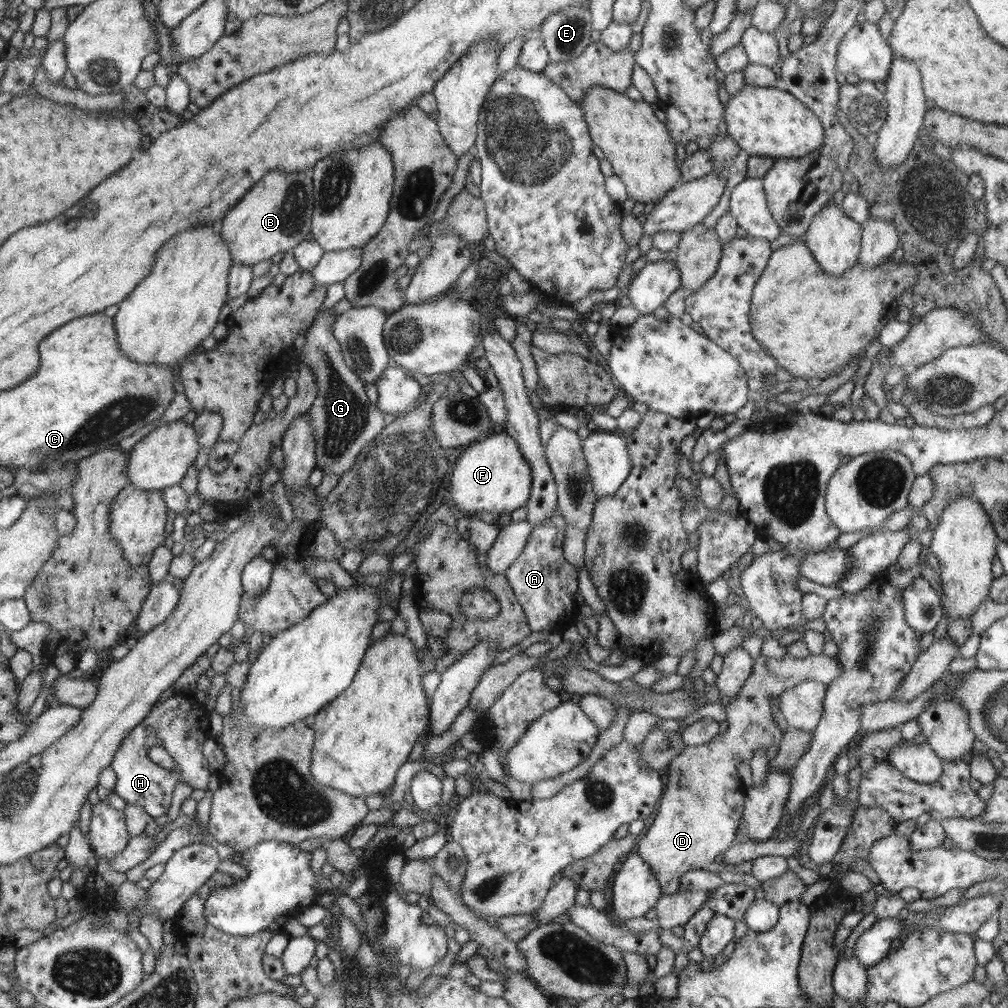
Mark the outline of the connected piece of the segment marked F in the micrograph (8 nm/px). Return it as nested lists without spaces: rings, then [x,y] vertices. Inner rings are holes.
[[[504,429],[464,448],[456,460],[450,481],[448,504],[455,514],[474,516],[477,512],[512,513],[530,499],[532,469],[518,443]]]

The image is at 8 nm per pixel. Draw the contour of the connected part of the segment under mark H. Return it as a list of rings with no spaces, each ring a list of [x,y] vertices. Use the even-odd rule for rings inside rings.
[[[178,690],[162,704],[154,704],[150,714],[138,724],[118,748],[110,767],[117,775],[113,792],[127,804],[141,806],[153,819],[167,814],[176,784],[164,784],[164,768],[152,762],[148,752],[153,746],[164,747],[174,759],[178,770],[170,770],[170,782],[187,783],[192,789],[208,790],[212,772],[202,754],[204,742],[209,738],[210,716],[204,704],[199,703],[192,691]]]

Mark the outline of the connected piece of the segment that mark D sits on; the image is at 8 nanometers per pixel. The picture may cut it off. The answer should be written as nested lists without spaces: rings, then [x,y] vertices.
[[[761,654],[755,659],[750,676],[746,682],[743,682],[742,688],[739,690],[740,694],[736,696],[734,702],[723,706],[731,733],[718,735],[712,739],[712,742],[697,747],[686,746],[684,751],[670,762],[668,767],[670,782],[666,784],[666,790],[663,790],[659,800],[660,806],[654,812],[656,816],[654,816],[646,836],[642,840],[638,840],[635,846],[635,852],[654,871],[662,895],[680,892],[679,878],[689,870],[717,873],[722,868],[720,863],[716,863],[716,856],[726,853],[735,843],[743,815],[742,809],[745,805],[744,795],[748,790],[738,778],[736,767],[738,767],[738,763],[750,762],[756,748],[776,746],[781,743],[783,738],[783,733],[772,717],[772,701],[779,699],[787,690],[808,679],[821,682],[827,688],[832,680],[838,678],[839,674],[842,674],[841,664],[835,660],[835,657],[828,655],[810,654],[801,659],[786,655],[781,659],[775,659]]]

